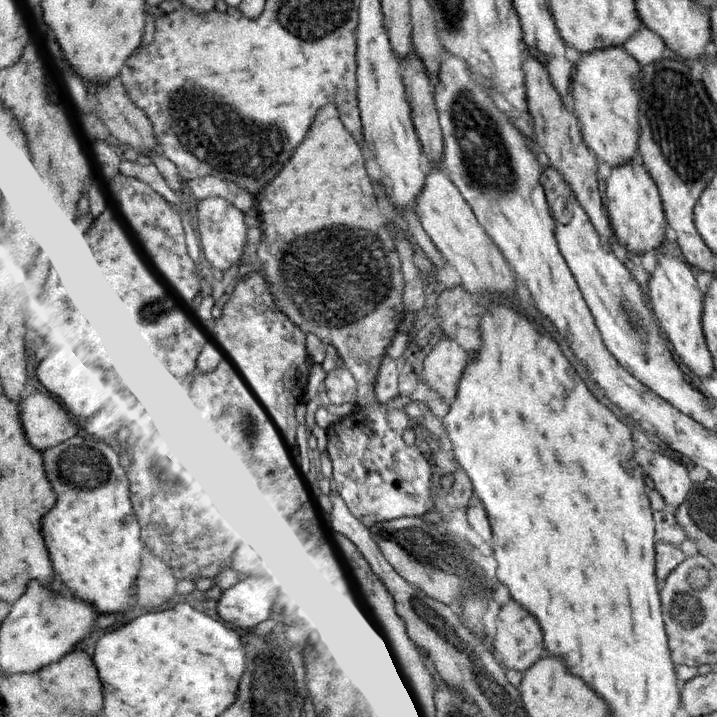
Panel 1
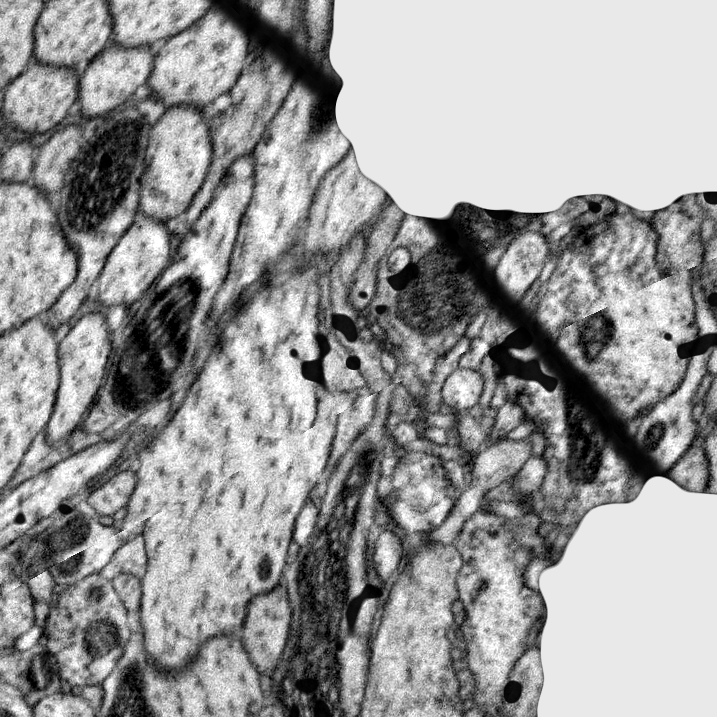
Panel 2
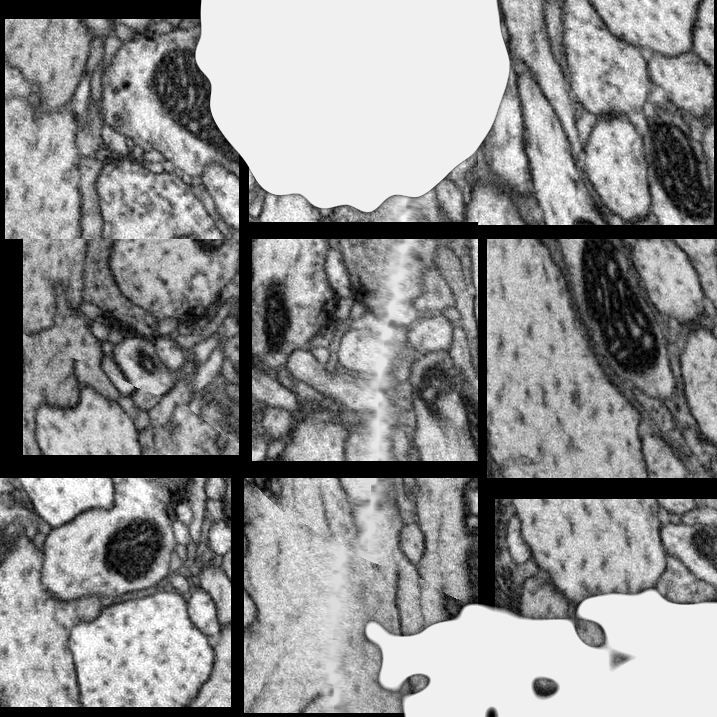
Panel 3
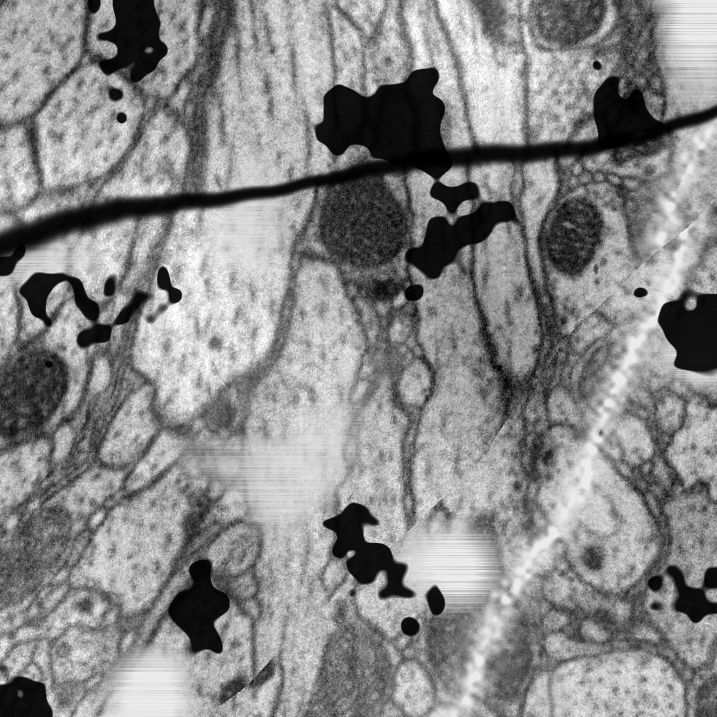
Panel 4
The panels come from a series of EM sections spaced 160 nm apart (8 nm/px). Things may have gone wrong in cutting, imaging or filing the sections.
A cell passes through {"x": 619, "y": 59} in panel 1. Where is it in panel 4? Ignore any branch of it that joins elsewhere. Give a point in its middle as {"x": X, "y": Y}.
{"x": 98, "y": 264}

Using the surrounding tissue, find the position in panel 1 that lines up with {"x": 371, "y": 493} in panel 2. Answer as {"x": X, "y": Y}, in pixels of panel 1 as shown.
{"x": 414, "y": 489}

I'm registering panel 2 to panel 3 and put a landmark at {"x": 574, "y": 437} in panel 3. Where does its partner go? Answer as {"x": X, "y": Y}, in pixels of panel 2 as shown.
{"x": 212, "y": 449}

